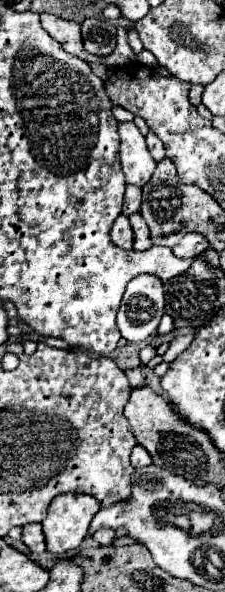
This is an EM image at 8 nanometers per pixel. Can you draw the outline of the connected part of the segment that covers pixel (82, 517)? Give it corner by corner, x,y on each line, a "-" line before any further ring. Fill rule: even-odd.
62,494
56,496
42,520
46,536
46,550
64,554
80,546
88,534
88,524
98,512
98,500
88,494

